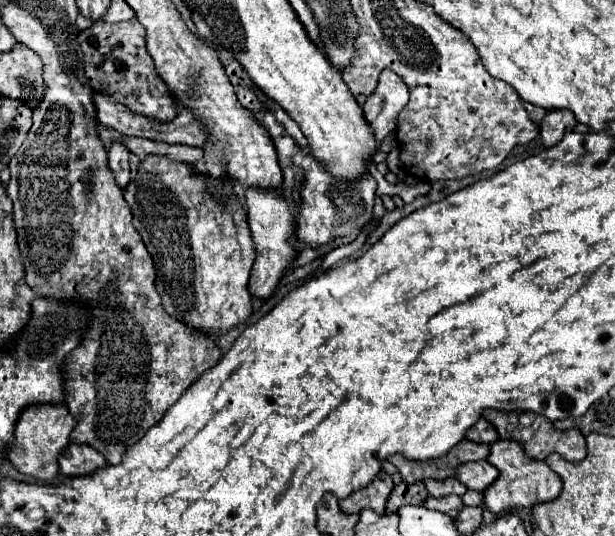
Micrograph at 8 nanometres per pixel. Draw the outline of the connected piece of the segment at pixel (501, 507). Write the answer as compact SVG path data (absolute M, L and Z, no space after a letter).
M500 439L494 445L490 445L488 461L500 471L496 483L492 483L492 487L488 487L484 493L484 505L494 515L510 513L514 509L532 509L538 503L554 501L562 491L560 477L544 461L532 461L530 457L526 457L520 449L520 443L516 441Z

